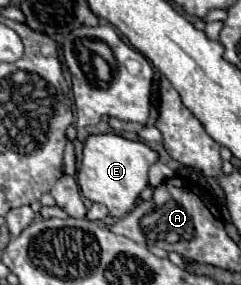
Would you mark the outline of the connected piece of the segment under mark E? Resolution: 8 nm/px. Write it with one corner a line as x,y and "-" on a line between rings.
115,133
89,135
83,141
83,159
77,171
77,183
89,201
103,203
111,217
123,217
135,207
139,193
149,185
147,171
157,161
159,153
141,141
131,141

